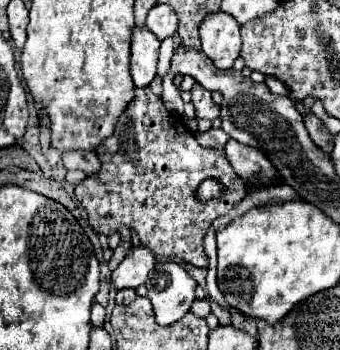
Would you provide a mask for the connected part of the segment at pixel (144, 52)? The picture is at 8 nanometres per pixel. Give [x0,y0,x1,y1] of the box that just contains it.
[131,28,159,88]

